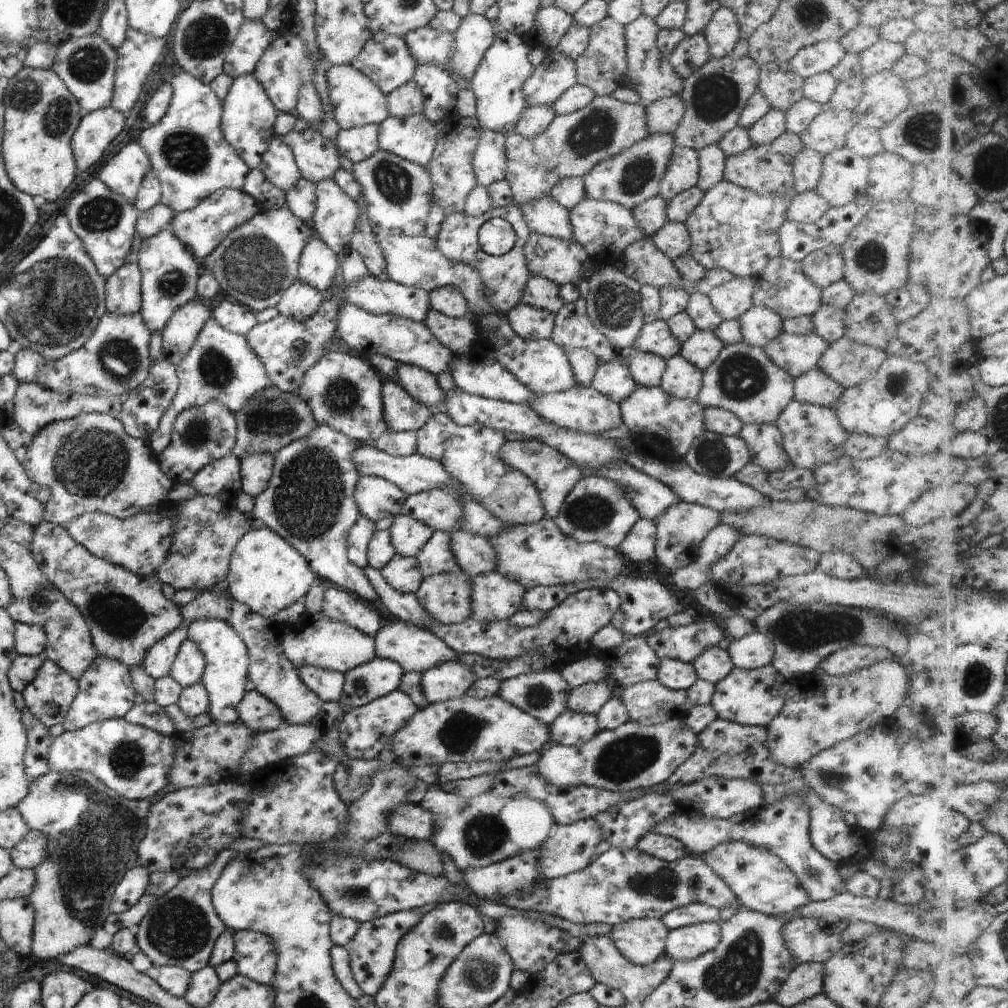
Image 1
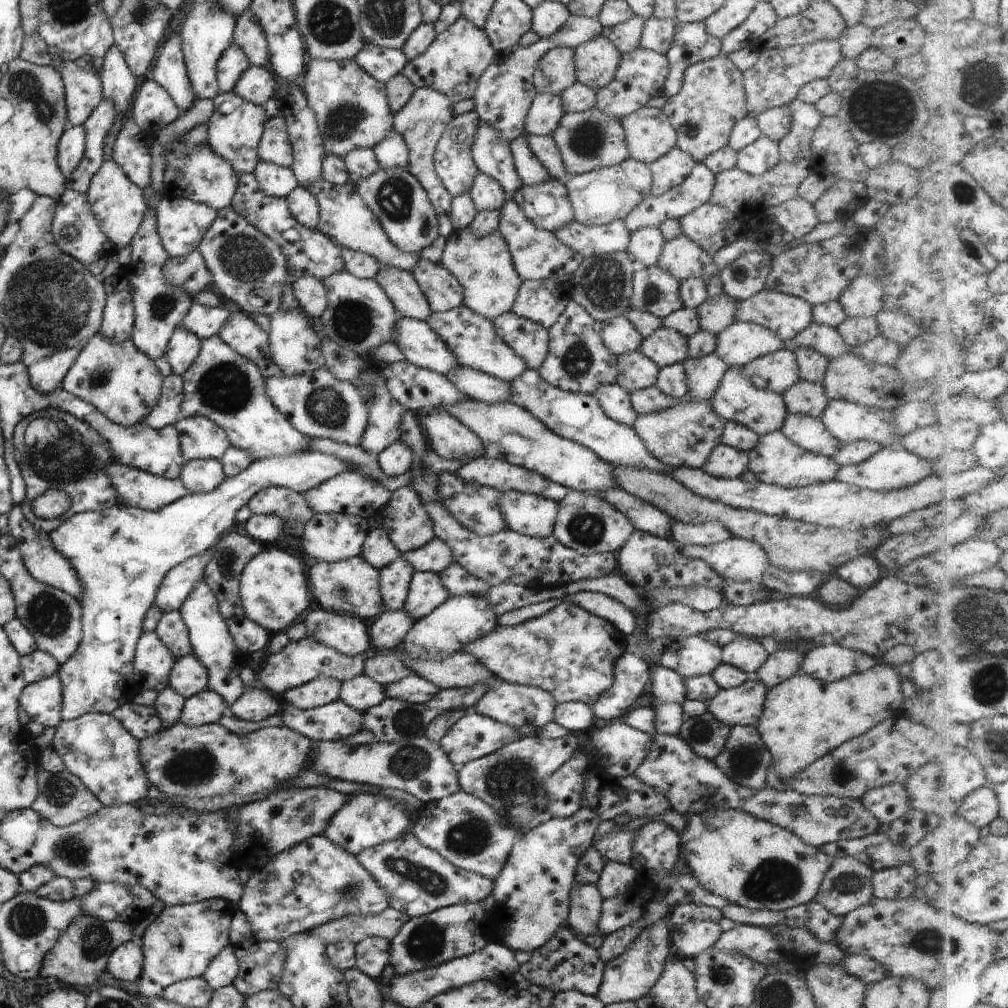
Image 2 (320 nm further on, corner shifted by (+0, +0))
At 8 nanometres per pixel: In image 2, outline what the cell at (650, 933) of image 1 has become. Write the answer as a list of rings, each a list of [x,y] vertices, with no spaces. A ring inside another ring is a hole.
[[[666,919],[657,920],[643,929],[624,953],[604,962],[603,980],[594,995],[602,1002],[603,1006],[634,1001],[646,996],[649,988],[659,978],[662,962],[670,949],[669,924]]]

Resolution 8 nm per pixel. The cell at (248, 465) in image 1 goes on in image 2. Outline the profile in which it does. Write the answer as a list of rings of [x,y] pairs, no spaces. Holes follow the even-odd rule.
[[[267,487],[256,492],[246,504],[253,515],[273,515],[282,519],[282,535],[275,544],[292,550],[299,544],[305,523],[313,516],[302,494],[285,487]]]

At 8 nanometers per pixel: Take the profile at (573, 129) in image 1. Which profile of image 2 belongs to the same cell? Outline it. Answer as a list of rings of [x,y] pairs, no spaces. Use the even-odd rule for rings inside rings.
[[[596,106],[583,112],[564,113],[550,137],[560,152],[569,176],[610,167],[628,158],[620,122],[605,116]]]

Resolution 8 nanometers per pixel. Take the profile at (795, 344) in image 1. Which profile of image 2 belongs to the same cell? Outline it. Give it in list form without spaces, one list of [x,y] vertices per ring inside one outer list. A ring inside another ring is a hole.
[[[789,348],[756,358],[741,367],[742,374],[758,389],[781,395],[798,380],[795,355]]]

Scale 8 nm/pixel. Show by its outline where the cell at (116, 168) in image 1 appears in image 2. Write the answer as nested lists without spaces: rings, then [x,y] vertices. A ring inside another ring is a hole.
[[[103,161],[97,172],[91,177],[87,190],[84,192],[87,204],[98,222],[101,232],[112,244],[112,252],[120,251],[130,244],[133,235],[142,221],[147,206],[144,202],[143,190],[135,186],[119,170],[113,161]]]

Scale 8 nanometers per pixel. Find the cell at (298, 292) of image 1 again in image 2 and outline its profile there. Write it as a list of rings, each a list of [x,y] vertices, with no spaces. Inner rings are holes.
[[[299,308],[280,309],[270,317],[268,332],[268,351],[275,366],[283,377],[296,377],[324,368],[324,360],[319,348],[319,339],[310,327],[308,319]]]

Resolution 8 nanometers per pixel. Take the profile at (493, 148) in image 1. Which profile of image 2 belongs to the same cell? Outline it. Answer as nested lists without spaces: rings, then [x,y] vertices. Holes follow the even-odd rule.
[[[479,171],[476,172],[468,195],[477,212],[498,211],[508,198],[496,180]]]

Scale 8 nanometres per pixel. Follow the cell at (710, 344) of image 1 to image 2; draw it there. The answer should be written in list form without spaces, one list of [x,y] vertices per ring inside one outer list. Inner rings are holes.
[[[714,354],[698,359],[686,357],[680,363],[683,365],[687,379],[688,395],[706,402],[712,398],[729,368]]]

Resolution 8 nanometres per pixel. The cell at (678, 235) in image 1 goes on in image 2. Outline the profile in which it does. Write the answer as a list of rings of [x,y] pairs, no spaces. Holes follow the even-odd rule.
[[[682,234],[665,241],[655,265],[678,281],[696,278],[706,285],[718,276],[712,256]]]

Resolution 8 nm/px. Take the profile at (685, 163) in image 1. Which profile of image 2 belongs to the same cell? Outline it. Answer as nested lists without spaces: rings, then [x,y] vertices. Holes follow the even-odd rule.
[[[676,146],[648,164],[651,175],[650,194],[657,196],[679,186],[687,178],[695,161]]]

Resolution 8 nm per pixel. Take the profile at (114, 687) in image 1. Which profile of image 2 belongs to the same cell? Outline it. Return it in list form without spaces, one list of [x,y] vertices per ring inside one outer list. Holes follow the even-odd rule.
[[[305,450],[290,455],[279,455],[253,461],[245,470],[232,477],[224,477],[219,486],[208,493],[189,493],[155,512],[133,507],[113,505],[101,512],[85,511],[74,514],[55,530],[48,532],[54,549],[64,556],[80,580],[80,607],[82,640],[75,652],[58,665],[61,683],[61,710],[63,721],[73,720],[89,713],[110,714],[112,710],[129,702],[136,692],[139,676],[133,672],[134,648],[141,631],[145,612],[153,604],[157,587],[163,575],[190,556],[199,555],[233,526],[238,508],[260,490],[267,487],[285,487],[303,494],[306,490],[346,471],[348,467],[339,458],[317,451]]]

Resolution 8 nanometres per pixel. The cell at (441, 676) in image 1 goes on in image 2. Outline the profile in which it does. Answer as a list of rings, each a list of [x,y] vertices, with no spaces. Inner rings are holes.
[[[417,675],[396,680],[383,686],[384,698],[411,703],[423,704],[439,690],[432,682]]]

